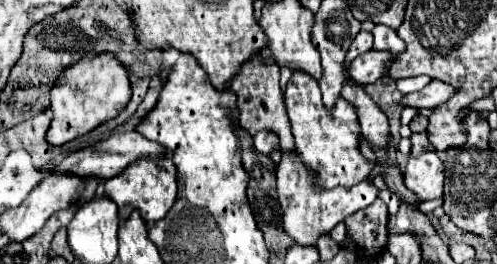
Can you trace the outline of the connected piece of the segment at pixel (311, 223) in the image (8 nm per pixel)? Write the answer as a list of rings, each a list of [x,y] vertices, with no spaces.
[[[283,154],[283,160],[277,168],[277,196],[283,212],[283,230],[301,246],[315,246],[321,234],[331,232],[349,214],[369,206],[377,198],[377,192],[379,190],[371,186],[369,180],[363,180],[353,188],[337,186],[333,190],[319,190],[315,186],[313,174],[307,172],[307,168],[299,162],[297,154],[295,154],[295,160]]]

